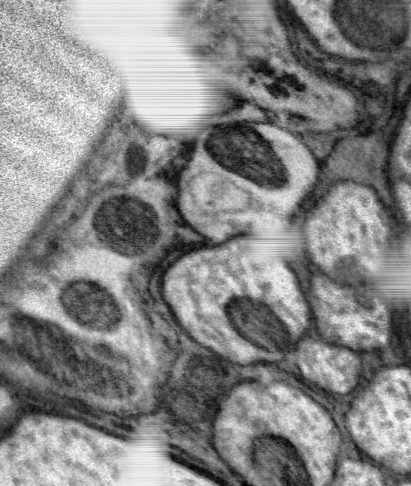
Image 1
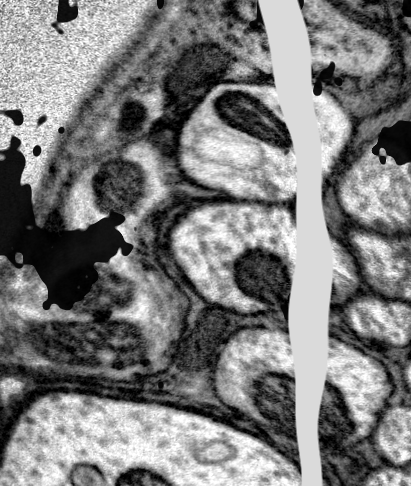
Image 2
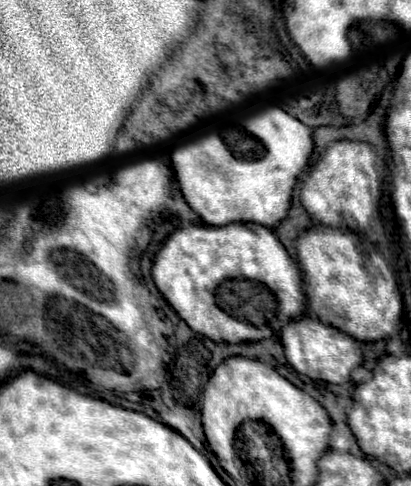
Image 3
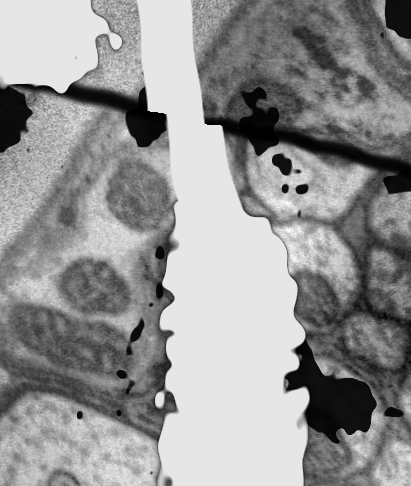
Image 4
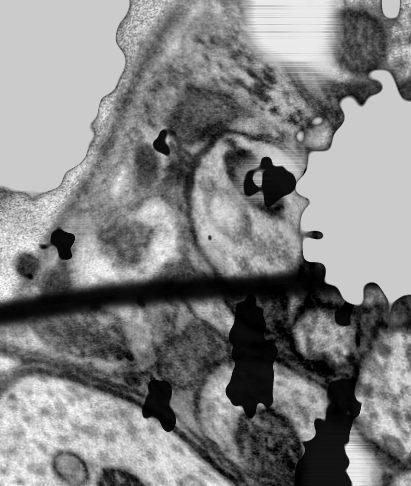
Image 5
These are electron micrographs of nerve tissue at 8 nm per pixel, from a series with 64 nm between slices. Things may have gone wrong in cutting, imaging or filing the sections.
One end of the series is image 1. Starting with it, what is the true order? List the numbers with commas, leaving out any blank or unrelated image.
1, 4, 2, 5, 3

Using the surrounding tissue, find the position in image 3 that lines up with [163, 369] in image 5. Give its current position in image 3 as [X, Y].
[172, 385]

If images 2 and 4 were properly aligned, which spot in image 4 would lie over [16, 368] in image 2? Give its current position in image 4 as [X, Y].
[6, 355]

